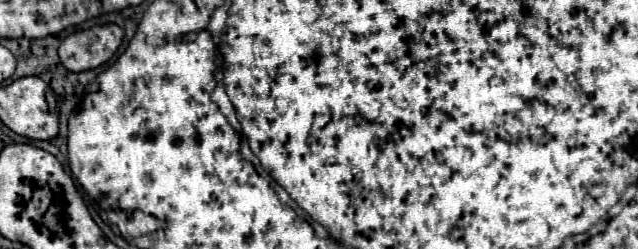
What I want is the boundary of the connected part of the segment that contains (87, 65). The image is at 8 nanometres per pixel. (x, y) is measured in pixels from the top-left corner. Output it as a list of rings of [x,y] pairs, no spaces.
[[[117,24],[77,30],[59,46],[59,58],[71,72],[83,72],[105,64],[121,46],[123,28]]]

